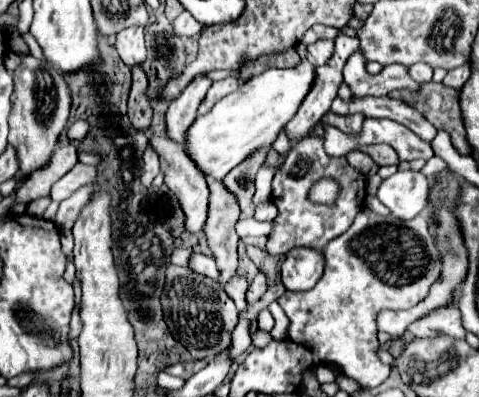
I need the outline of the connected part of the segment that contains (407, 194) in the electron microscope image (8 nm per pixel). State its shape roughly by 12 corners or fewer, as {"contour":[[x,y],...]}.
{"contour":[[395,172],[377,198],[395,218],[411,220],[427,206],[429,180]]}

